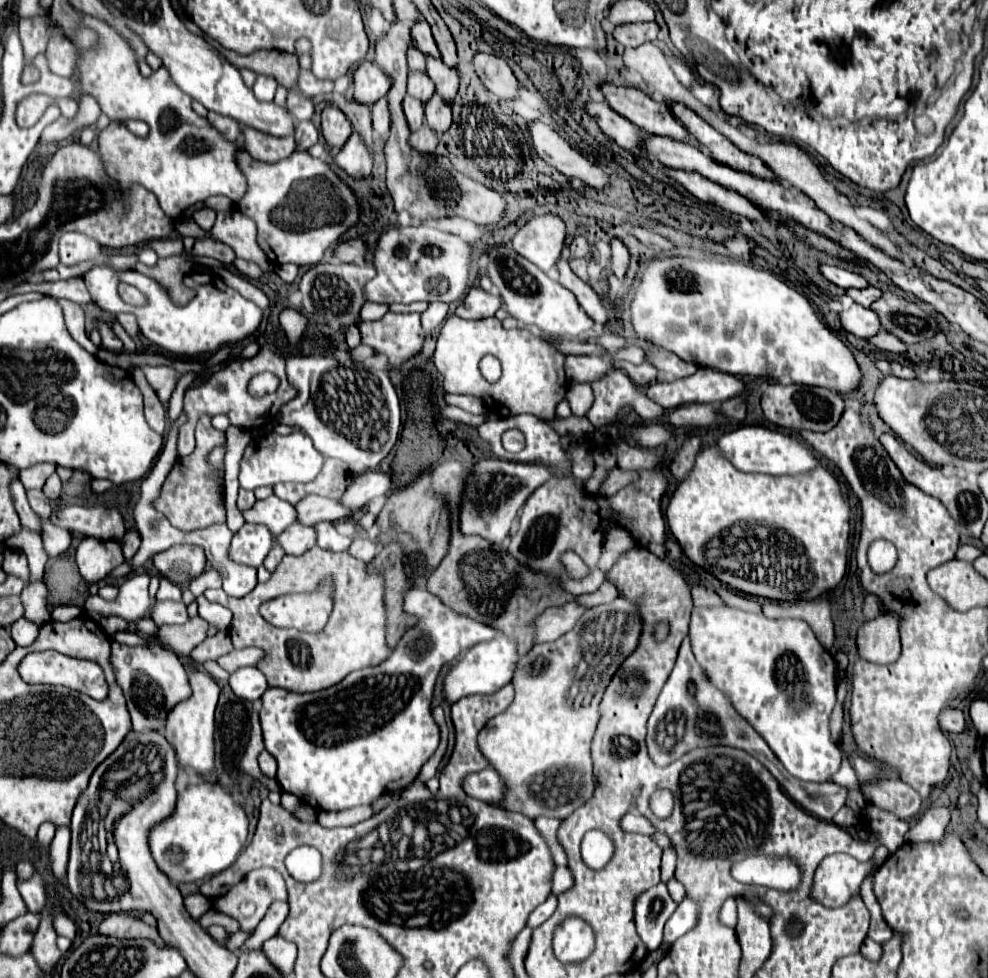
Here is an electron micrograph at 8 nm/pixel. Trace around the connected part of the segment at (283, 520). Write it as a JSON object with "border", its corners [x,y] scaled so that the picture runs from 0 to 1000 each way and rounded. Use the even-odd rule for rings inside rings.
{"border":[[[273,507],[269,511],[259,511],[253,521],[245,521],[249,534],[269,536],[277,548],[285,546],[294,536],[300,534],[300,521],[296,515]]]}

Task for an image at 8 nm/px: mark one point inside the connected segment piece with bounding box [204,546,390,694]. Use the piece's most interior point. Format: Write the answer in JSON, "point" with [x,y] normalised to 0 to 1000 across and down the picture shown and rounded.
{"point":[359,651]}

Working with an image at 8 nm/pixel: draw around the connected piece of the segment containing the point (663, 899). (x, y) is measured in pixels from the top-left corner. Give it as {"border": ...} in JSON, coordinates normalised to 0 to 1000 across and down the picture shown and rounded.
{"border":[[[670,902],[654,910],[644,920],[644,926],[642,926],[644,949],[656,973],[666,971],[666,967],[670,965],[670,949],[682,930],[684,930],[684,922],[678,918],[674,904]]]}

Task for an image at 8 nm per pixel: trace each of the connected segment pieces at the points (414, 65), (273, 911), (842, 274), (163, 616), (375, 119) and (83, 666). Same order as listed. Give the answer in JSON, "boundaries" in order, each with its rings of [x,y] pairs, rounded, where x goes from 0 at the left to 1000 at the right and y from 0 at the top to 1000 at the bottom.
{"boundaries":[[[[419,47],[413,51],[413,67],[415,72],[431,72],[431,59],[425,51],[421,51]]],[[[277,922],[273,926],[273,930],[269,933],[269,937],[265,939],[263,947],[255,953],[255,957],[245,965],[243,971],[249,971],[251,973],[251,971],[263,969],[271,959],[279,957],[281,949],[289,941],[289,937],[291,937],[291,922]]],[[[830,272],[830,276],[840,288],[844,288],[850,294],[877,294],[879,292],[879,288],[870,280],[864,280],[852,272],[844,272],[844,274]]],[[[156,616],[152,624],[152,632],[164,640],[164,638],[186,638],[190,634],[188,620],[184,616]]],[[[385,100],[379,108],[377,108],[377,129],[385,139],[393,139],[395,133],[395,115],[393,115],[393,102]]],[[[45,665],[45,667],[30,667],[20,683],[18,683],[22,695],[26,695],[28,699],[61,699],[61,701],[67,701],[71,706],[77,706],[77,708],[83,708],[83,710],[89,710],[97,716],[103,716],[107,714],[109,710],[109,699],[105,695],[105,689],[103,689],[103,683],[97,679],[97,677],[89,677],[89,675],[75,675],[75,673],[69,673],[69,671],[63,671],[61,667],[55,667],[55,665]]]]}

